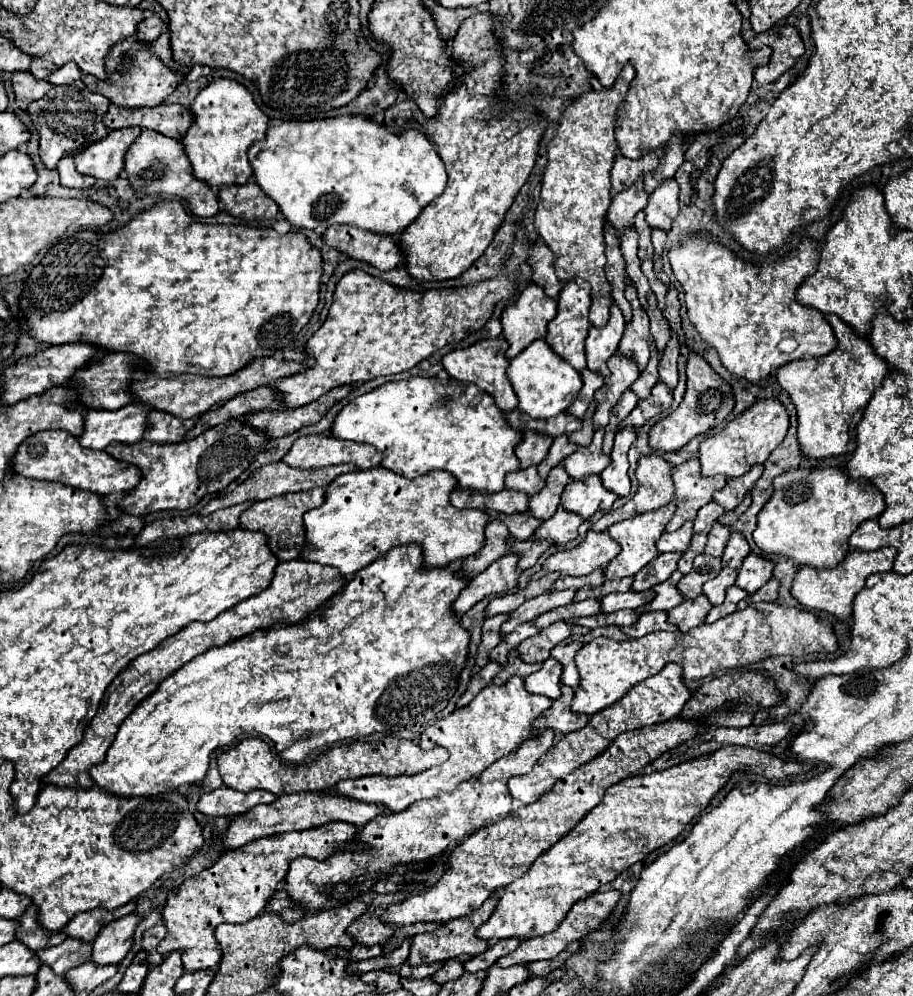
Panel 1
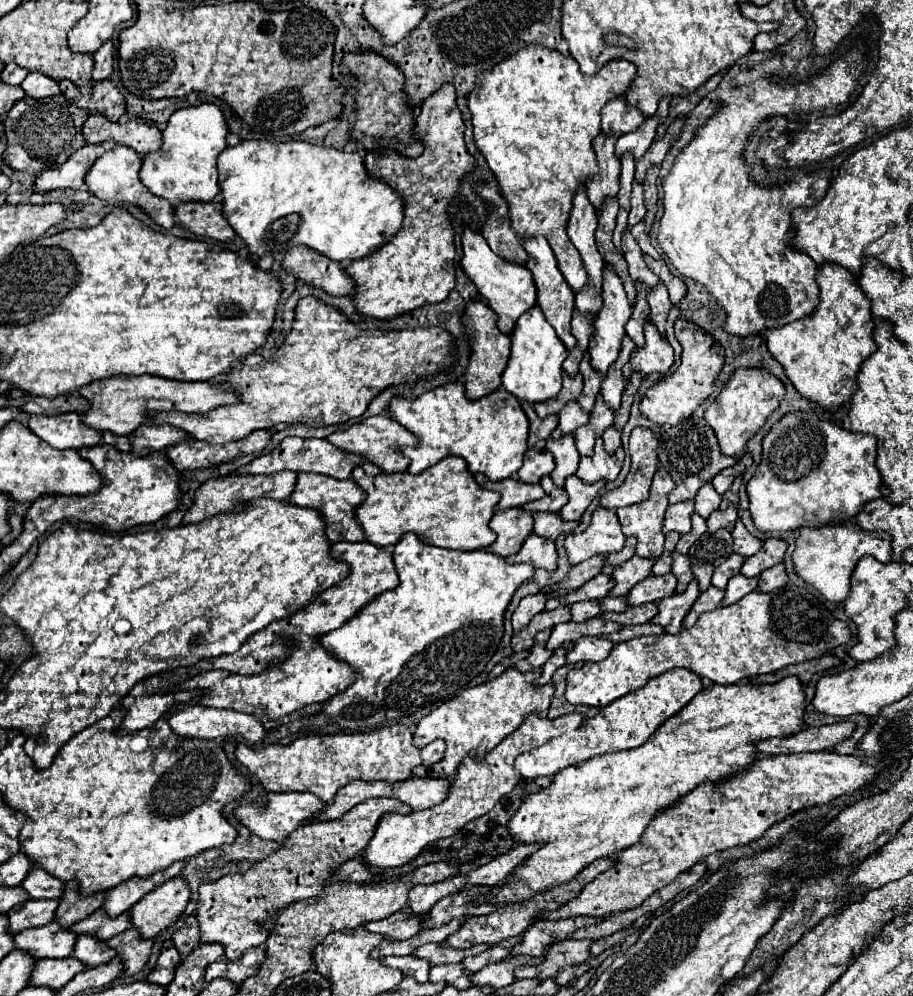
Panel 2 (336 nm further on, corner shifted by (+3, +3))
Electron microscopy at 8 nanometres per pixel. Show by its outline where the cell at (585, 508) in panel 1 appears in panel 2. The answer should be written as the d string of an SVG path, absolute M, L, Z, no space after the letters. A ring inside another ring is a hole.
M599 438L595 444L595 454L589 458L587 456L581 458L579 468L577 468L577 476L587 484L593 484L599 480L613 482L621 472L621 464L623 464L623 450L609 456L603 450L603 440Z

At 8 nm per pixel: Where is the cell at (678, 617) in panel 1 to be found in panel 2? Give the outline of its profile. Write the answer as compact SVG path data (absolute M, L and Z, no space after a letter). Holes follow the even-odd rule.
M709 586L709 590L705 590L703 594L699 594L699 598L695 600L695 604L691 606L689 614L683 620L683 628L691 628L703 612L715 610L721 604L721 598L723 598L723 592L717 590L715 586Z

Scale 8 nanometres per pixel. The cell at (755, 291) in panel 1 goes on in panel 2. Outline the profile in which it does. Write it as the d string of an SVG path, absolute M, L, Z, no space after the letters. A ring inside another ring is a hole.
M857 48L845 54L843 60L831 64L823 74L811 78L809 82L787 82L777 84L773 80L757 80L751 86L741 86L727 94L725 106L715 112L705 126L695 132L693 142L683 148L677 156L669 176L663 180L663 206L665 212L661 216L659 226L659 246L671 260L671 264L687 278L703 284L711 296L715 296L717 304L725 310L727 320L723 324L727 334L747 338L751 334L761 334L769 328L779 328L811 316L819 304L817 290L817 264L803 252L797 252L789 246L791 242L791 212L795 208L811 208L815 206L829 188L829 172L813 172L801 176L801 182L787 182L777 188L761 188L749 178L749 166L743 162L743 146L757 128L757 122L771 114L801 114L823 110L829 106L837 106L849 98L855 90L855 82L865 70L863 52Z

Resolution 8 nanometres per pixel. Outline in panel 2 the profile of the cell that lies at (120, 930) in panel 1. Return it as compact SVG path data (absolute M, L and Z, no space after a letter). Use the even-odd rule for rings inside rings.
M179 876L163 882L131 908L131 926L141 930L143 938L155 938L181 916L189 896L189 886Z

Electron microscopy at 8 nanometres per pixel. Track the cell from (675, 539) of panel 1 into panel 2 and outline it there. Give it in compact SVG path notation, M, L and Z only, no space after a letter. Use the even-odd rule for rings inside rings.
M679 502L679 504L671 504L665 512L665 526L663 532L679 532L685 534L691 530L691 514L693 514L693 502Z

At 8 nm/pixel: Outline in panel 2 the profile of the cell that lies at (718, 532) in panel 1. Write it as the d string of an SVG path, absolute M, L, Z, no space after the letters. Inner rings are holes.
M731 504L727 510L715 510L715 512L707 518L707 528L709 528L711 534L713 534L715 530L721 530L721 528L733 530L735 522L737 522L737 508Z

